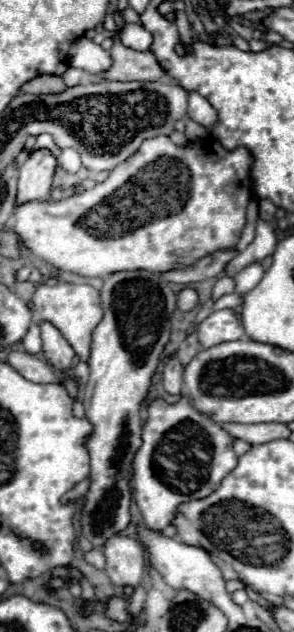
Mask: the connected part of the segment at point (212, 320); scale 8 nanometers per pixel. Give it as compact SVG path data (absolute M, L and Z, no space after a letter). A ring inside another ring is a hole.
M233 308L233 310L217 310L211 316L207 316L197 326L197 338L201 348L211 348L227 340L241 340L245 332L237 320L237 314L239 310Z

